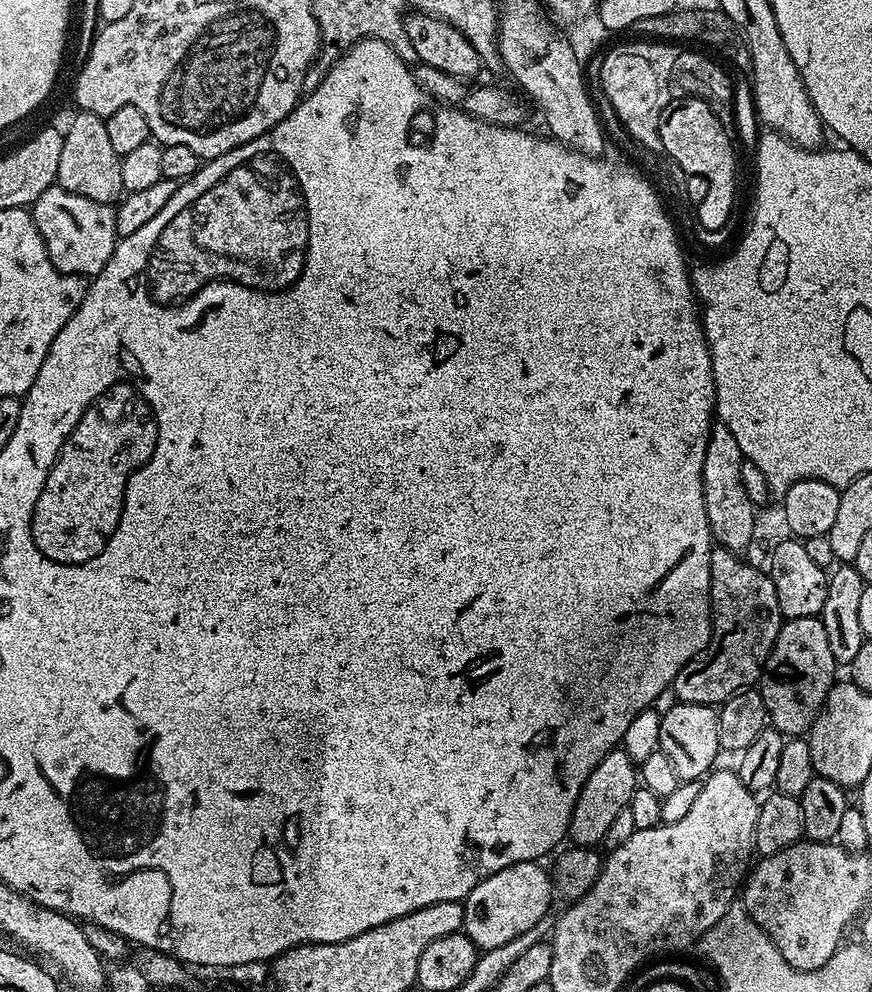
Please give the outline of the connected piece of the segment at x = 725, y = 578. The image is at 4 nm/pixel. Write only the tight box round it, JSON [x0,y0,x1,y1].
[671,547,782,706]

